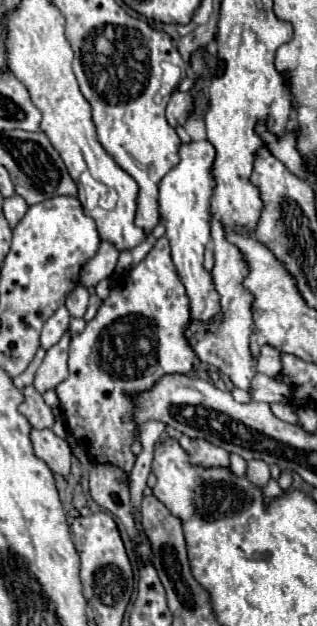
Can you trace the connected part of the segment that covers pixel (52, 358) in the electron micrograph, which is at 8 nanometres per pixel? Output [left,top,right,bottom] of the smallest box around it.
[35,332,71,392]

